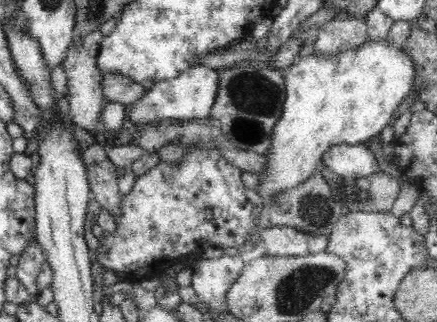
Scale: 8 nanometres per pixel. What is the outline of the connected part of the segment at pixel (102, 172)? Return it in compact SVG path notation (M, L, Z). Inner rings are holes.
M107 158L87 167L93 196L114 217L120 214L123 195L119 190L119 165Z

